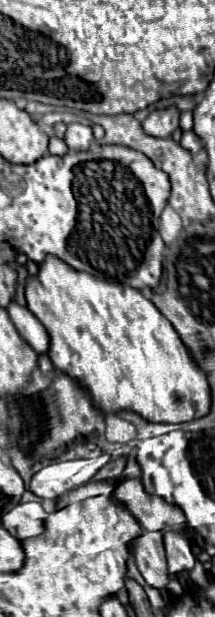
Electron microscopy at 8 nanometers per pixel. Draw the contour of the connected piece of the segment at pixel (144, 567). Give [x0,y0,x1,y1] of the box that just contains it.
[132,532,168,588]

